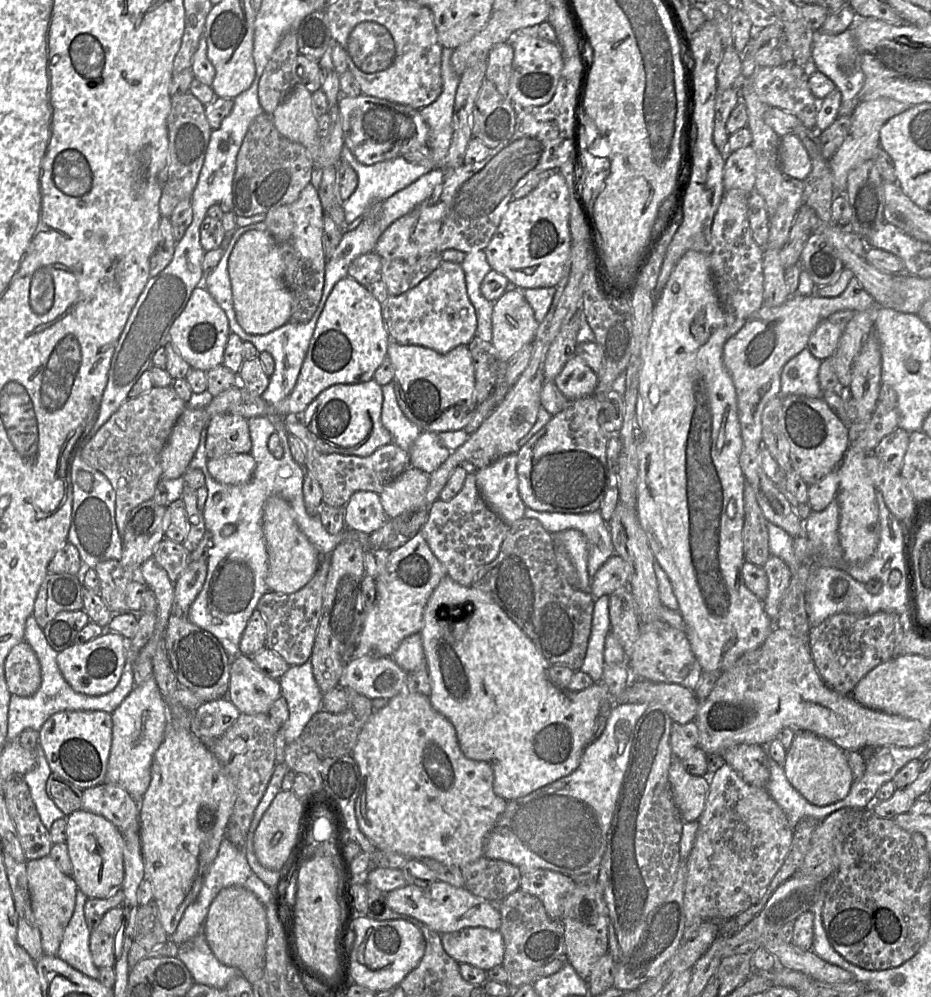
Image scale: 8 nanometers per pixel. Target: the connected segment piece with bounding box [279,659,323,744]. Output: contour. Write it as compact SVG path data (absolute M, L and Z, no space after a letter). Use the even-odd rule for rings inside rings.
M308 659L302 665L291 665L279 678L282 696L288 705L285 743L298 739L310 719L321 711L322 693L315 681Z

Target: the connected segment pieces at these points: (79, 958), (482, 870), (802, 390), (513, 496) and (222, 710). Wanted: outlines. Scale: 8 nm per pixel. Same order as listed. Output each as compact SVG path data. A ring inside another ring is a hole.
M77 888L73 915L65 928L57 956L88 977L98 979L99 969L93 963L89 948L91 930L84 917L87 899Z
M481 857L461 867L464 888L490 902L501 902L520 889L522 872L502 860Z
M806 347L789 360L780 376L780 396L802 395L809 398L822 398L818 373L821 361L814 357ZM795 368L797 377L789 377L789 370Z
M509 454L476 471L477 487L487 505L508 525L525 517L525 504L518 491L517 454Z
M228 698L204 702L192 712L191 732L197 738L218 738L230 728L240 712Z

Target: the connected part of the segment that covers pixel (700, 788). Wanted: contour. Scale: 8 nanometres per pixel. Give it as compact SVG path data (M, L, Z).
M674 758L669 783L676 807L684 822L697 822L705 808L709 777L689 774L681 760Z

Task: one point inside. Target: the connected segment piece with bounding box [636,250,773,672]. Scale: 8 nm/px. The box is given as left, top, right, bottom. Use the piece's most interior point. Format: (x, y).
(690, 489)

